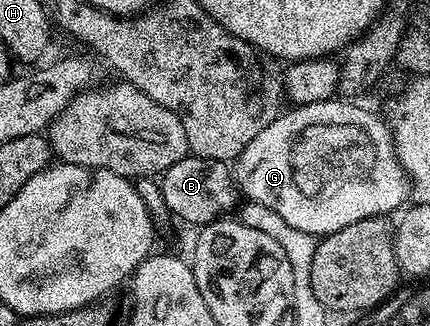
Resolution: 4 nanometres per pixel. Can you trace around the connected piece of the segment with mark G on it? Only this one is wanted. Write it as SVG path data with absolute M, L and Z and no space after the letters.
M331 98L325 104L312 102L287 107L271 124L264 126L248 146L244 146L238 159L233 161L232 171L234 183L246 200L276 210L288 226L326 224L327 233L343 230L344 226L360 219L386 216L393 208L401 209L411 191L406 171L394 149L390 125L379 113L377 116L346 98Z

